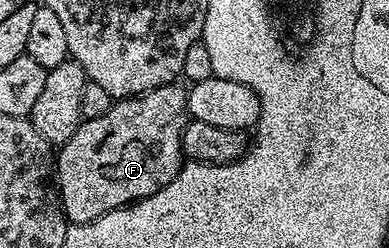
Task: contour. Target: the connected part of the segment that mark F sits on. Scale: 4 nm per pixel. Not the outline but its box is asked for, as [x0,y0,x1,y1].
[57,83,187,224]

